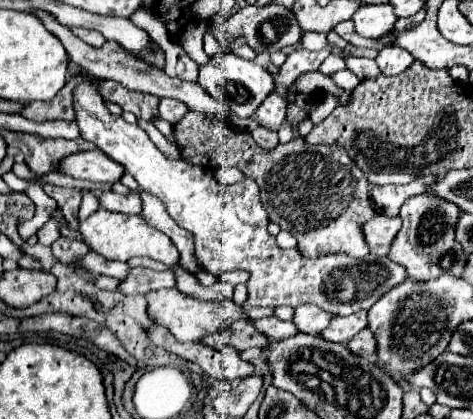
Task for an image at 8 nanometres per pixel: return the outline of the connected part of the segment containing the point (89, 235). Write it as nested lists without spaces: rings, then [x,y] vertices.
[[[98,209],[96,213],[92,213],[86,221],[80,223],[80,233],[84,237],[84,243],[104,255],[106,259],[114,259],[114,261],[128,261],[132,257],[152,257],[156,261],[162,261],[164,265],[176,265],[180,255],[174,247],[174,243],[168,239],[168,235],[164,235],[162,231],[156,231],[152,225],[148,225],[148,221],[144,221],[144,217],[140,215],[126,215],[126,213],[116,213],[116,211],[106,211],[106,209]]]

